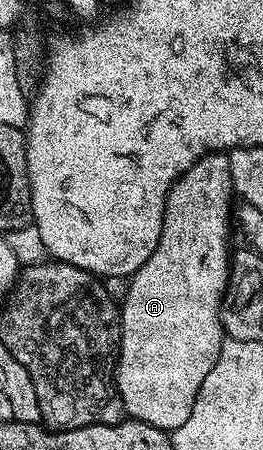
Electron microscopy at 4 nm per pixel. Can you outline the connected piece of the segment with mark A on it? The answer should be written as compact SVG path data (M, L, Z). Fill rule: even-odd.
M213 151L209 155L202 155L171 186L171 191L167 195L165 213L163 214L161 241L157 241L157 249L153 249L149 261L145 261L145 265L141 265L141 269L137 269L135 274L130 276L127 292L123 294L121 300L119 324L123 326L123 332L119 342L115 385L119 388L119 395L123 398L124 412L130 418L139 420L140 423L148 423L168 433L176 431L181 425L185 425L186 419L189 418L189 413L193 413L193 405L195 404L197 393L201 389L201 381L205 381L205 377L209 377L209 369L213 369L213 365L221 353L221 345L225 338L221 309L223 308L223 294L227 292L227 282L231 276L231 257L233 254L233 246L231 247L231 227L233 231L233 207L231 211L231 199L234 200L235 198L233 173L229 173L229 154L222 151Z

